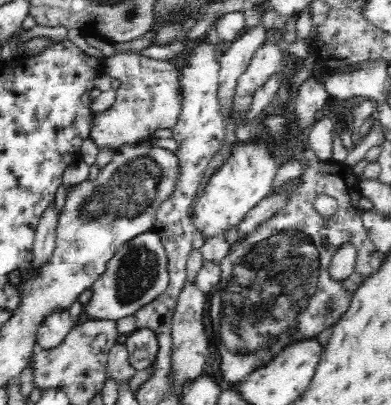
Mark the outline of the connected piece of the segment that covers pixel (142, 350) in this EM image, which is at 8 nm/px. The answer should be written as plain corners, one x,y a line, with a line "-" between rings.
149,328
136,329
124,338
129,352
130,364
137,370
152,367
157,359
159,340
156,333

